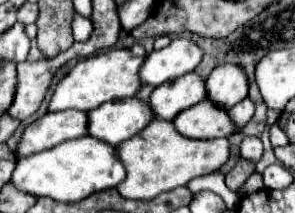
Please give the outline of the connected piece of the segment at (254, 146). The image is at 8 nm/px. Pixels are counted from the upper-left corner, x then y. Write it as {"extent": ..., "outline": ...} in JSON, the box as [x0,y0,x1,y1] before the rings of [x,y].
{"extent":[240,137,262,165],"outline":[[[244,137],[242,145],[240,145],[240,151],[242,151],[244,159],[248,159],[256,165],[262,157],[262,141],[258,137]]]}

